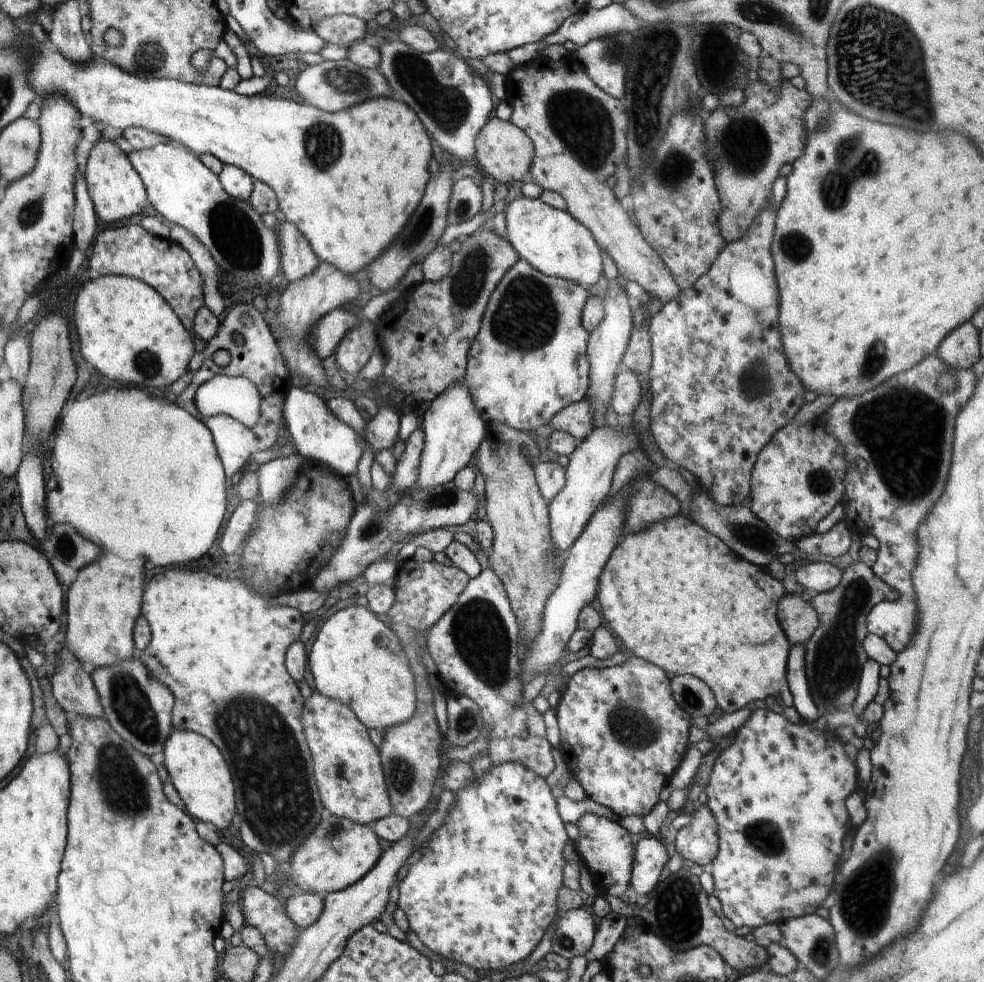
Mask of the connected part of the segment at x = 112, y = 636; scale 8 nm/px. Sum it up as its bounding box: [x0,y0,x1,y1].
[66,554,144,669]

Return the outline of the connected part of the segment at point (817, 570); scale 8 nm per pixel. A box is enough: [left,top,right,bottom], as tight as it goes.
[796,562,843,593]

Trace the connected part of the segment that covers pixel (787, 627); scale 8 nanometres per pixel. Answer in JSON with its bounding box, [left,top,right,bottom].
[778,593,818,644]

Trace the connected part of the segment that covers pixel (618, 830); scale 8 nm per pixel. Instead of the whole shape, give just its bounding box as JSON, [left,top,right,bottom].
[576,814,634,898]

